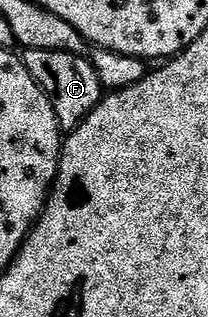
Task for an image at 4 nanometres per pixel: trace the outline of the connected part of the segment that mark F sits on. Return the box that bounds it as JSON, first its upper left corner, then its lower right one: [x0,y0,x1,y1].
[23,49,103,132]

